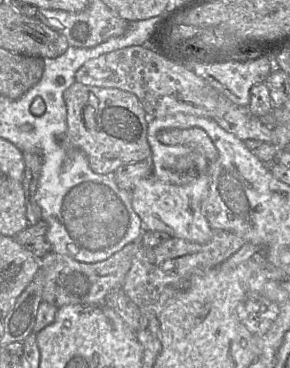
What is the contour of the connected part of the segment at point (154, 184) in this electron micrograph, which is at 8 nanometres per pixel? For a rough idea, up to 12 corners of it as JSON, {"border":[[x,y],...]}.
{"border":[[150,176],[131,203],[145,229],[205,244],[201,212],[210,181],[186,185]]}

